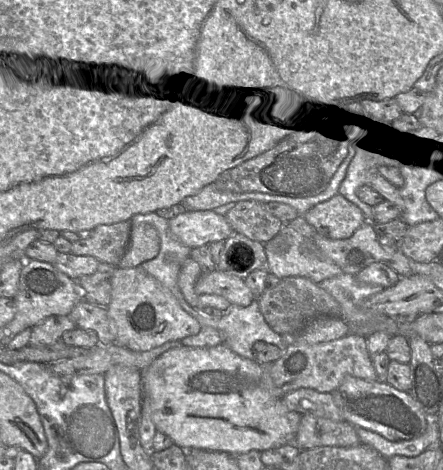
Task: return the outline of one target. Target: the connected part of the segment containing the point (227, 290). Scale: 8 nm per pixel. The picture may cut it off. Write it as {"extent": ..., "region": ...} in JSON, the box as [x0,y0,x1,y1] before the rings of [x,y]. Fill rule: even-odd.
{"extent":[195,269,256,307],"region":[[[218,269],[203,273],[195,284],[195,292],[198,296],[220,295],[231,304],[242,307],[249,306],[256,299],[244,279]]]}

